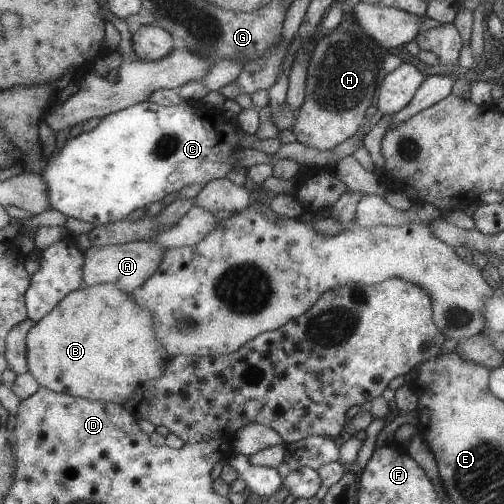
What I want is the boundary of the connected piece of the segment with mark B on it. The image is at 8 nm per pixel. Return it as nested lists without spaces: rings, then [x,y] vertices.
[[[113,284],[83,286],[68,292],[29,329],[25,358],[40,387],[53,392],[123,407],[133,390],[159,378],[170,359],[157,342],[152,315]]]

